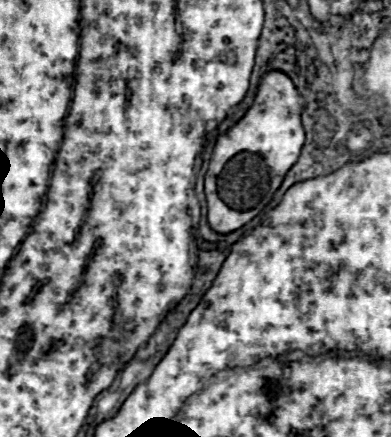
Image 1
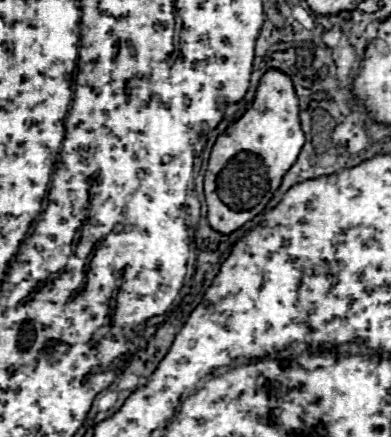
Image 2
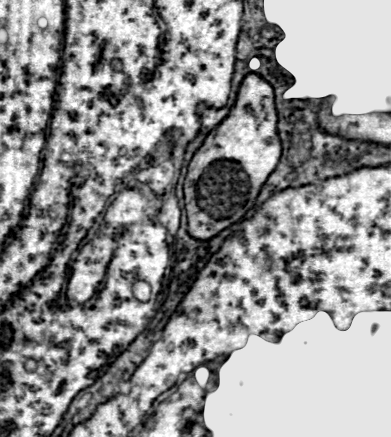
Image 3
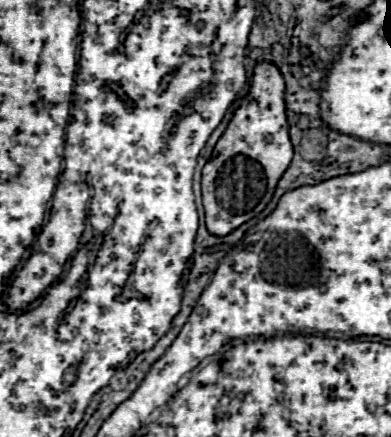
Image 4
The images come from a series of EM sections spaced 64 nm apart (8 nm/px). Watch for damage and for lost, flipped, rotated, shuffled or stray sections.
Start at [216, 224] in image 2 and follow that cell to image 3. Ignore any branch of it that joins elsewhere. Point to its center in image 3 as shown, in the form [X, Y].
[227, 172]

